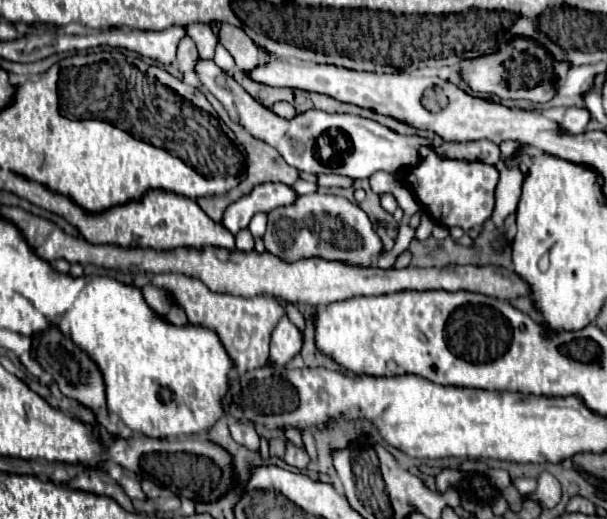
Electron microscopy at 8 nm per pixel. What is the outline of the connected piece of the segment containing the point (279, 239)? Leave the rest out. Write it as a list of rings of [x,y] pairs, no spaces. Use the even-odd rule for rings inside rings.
[[[321,193],[301,195],[301,201],[297,201],[297,205],[289,205],[289,209],[273,209],[273,213],[269,213],[263,241],[271,255],[287,263],[321,257],[327,261],[341,261],[345,265],[373,267],[375,259],[385,251],[369,215],[355,201]]]

